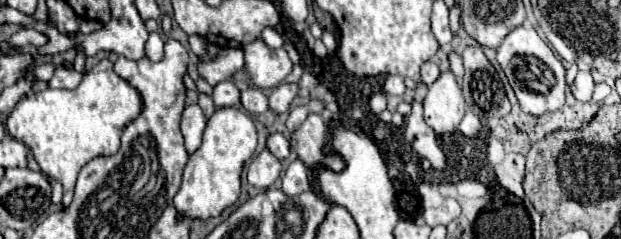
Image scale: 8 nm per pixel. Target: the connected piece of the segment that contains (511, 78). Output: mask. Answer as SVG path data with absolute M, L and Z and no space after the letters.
M532 26L514 28L500 44L496 58L526 114L542 116L546 112L558 110L564 104L566 70L558 56L552 52L552 48L538 36Z

